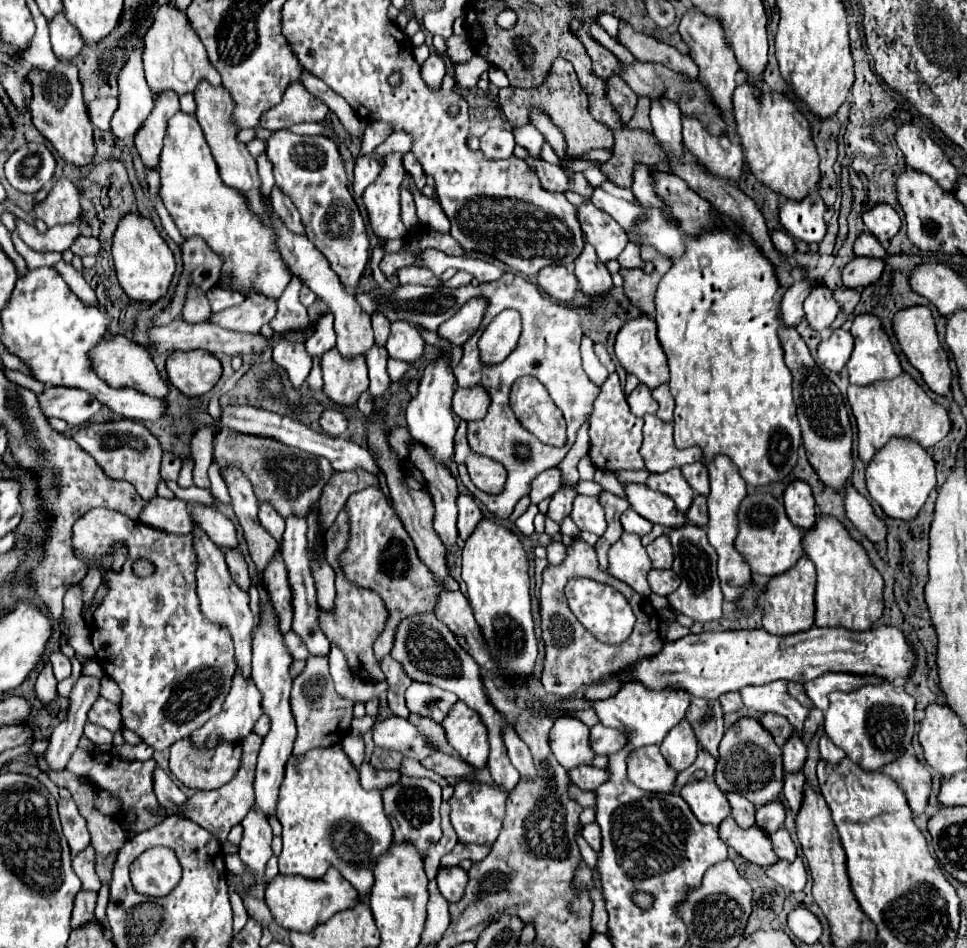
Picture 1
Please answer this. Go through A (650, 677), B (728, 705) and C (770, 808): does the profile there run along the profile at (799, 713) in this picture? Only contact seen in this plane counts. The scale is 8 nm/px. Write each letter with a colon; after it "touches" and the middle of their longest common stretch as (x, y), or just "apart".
A: touches (763, 684)
B: touches (741, 699)
C: apart

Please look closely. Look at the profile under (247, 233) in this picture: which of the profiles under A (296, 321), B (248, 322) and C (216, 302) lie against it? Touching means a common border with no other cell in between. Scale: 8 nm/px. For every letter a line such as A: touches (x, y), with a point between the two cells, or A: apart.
A: touches (285, 289)
B: touches (262, 297)
C: touches (237, 291)

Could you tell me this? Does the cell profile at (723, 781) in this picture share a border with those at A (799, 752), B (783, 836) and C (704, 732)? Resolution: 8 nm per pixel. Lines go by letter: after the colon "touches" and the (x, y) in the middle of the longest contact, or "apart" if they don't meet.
A: touches (782, 760)
B: apart
C: touches (719, 743)

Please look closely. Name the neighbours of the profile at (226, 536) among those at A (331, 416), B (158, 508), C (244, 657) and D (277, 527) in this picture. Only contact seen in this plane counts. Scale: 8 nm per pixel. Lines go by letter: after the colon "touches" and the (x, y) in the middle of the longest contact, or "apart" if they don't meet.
A: apart
B: touches (190, 513)
C: touches (208, 536)
D: apart

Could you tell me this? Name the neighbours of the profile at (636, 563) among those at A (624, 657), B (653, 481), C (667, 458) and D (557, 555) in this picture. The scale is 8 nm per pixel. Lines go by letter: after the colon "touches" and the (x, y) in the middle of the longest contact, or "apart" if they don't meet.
A: touches (627, 584)
B: apart
C: apart
D: apart

